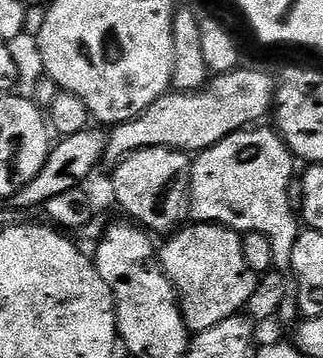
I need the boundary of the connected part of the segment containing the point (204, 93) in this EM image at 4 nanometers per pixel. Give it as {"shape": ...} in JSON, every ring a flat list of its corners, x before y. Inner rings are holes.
{"shape":[[245,67,211,76,201,89,168,92,156,99,156,103,152,103,152,107,144,110,139,117,133,117,131,121,115,125,109,130,105,160,117,163,148,147,175,149,191,155,203,153,228,135,257,126,261,122,258,120,271,112,275,92,275,78,270,78,262,69]]}

